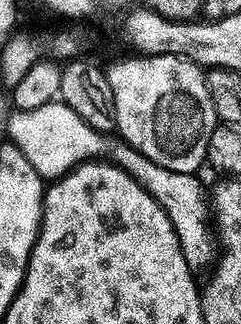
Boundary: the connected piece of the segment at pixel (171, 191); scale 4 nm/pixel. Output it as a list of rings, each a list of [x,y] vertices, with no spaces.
[[[123,142],[117,144],[118,146],[110,156],[111,161],[126,170],[166,210],[167,216],[179,236],[180,245],[183,247],[183,253],[186,254],[188,265],[196,272],[200,272],[208,266],[210,268],[218,256],[218,242],[215,233],[208,231],[212,212],[207,187],[204,188],[197,175],[168,171],[164,167],[158,166],[157,163],[150,161],[150,158],[146,158],[145,155],[134,150],[128,144]]]

